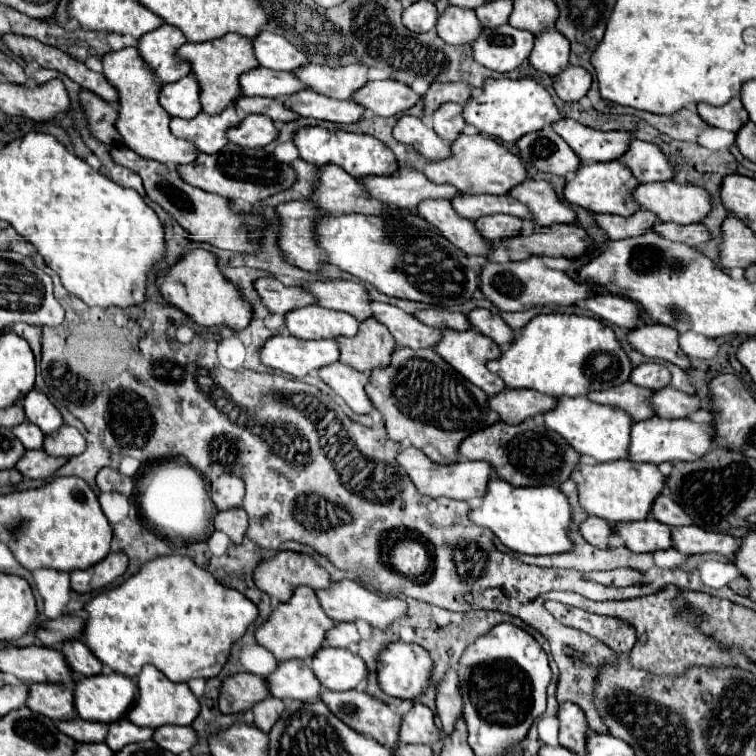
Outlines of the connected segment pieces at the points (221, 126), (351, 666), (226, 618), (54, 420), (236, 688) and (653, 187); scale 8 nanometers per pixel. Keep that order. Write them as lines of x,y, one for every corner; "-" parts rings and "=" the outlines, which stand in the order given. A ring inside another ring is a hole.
228,107
216,117
208,117
208,113
200,113
200,117
194,119
174,117
170,129
176,137
194,141
202,153
216,153
228,143
228,129
236,125
240,125
240,117
236,109
=
324,645
312,655
312,671
318,681
332,691
354,689
360,681
366,681
364,661
348,649
=
182,555
156,557
140,567
136,575
124,581
120,587
108,589
84,605
88,613
84,625
84,643
112,671
136,677
140,669
150,663
160,669
170,681
186,683
194,677
210,679
220,673
228,661
228,653
234,641
238,641
248,625
258,617
256,605
236,589
220,585
208,571
200,569
192,559
=
30,389
28,395
24,395
22,407
26,411
26,419
38,425
44,433
54,433
60,425
64,425
60,411
38,389
=
236,673
222,679
218,707
222,713
240,713
252,709
254,703
268,697
268,685
264,677
252,673
=
674,181
644,183
634,191
640,207
656,213
662,221
680,225
702,223
712,211
712,197
696,185
680,185

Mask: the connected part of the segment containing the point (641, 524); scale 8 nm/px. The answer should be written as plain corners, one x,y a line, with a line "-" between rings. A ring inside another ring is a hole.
646,519
634,523
616,523
616,533
624,539
626,547
634,553
654,553
672,549
672,531
668,525

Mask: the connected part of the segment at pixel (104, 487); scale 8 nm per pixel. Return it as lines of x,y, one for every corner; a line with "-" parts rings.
104,467
98,471
96,485
100,491
118,491
122,495
130,495
134,489
134,483
130,477
122,475
120,471
110,469
110,467

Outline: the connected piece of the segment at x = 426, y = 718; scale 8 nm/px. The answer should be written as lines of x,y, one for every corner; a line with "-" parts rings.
414,701
408,715
402,717
398,737
402,743
434,743
438,739
438,729
434,727
434,713
420,701

